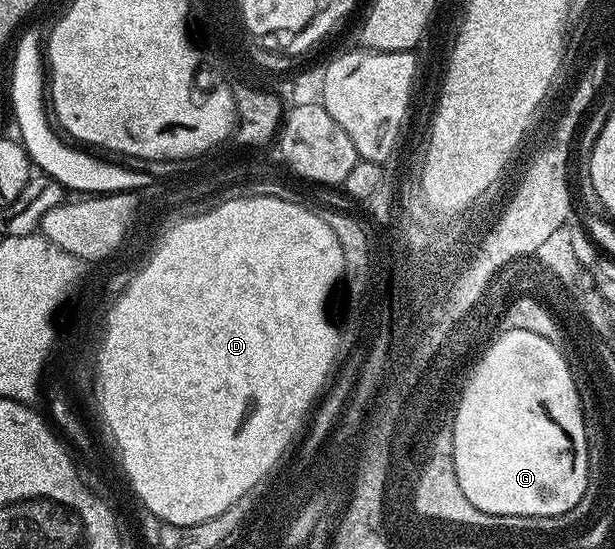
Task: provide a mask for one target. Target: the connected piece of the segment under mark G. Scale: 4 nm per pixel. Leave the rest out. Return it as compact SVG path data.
M528 330L502 331L494 339L490 339L487 347L480 353L479 359L472 367L472 377L467 389L462 392L463 402L458 406L461 414L457 423L457 452L455 457L455 475L459 480L459 487L467 494L468 501L473 506L479 506L479 510L493 515L531 515L536 517L557 516L567 514L582 498L588 484L588 438L585 429L584 410L581 400L573 396L573 384L569 381L568 362L565 356L555 346L541 337L539 334Z

